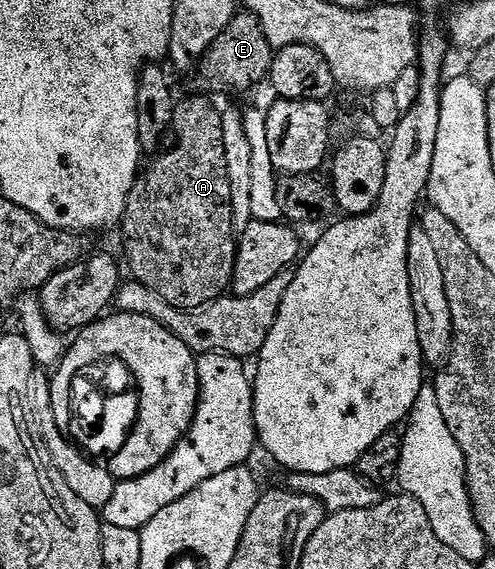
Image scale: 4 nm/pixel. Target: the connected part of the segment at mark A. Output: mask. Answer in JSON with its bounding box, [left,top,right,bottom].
[122,95,238,311]

